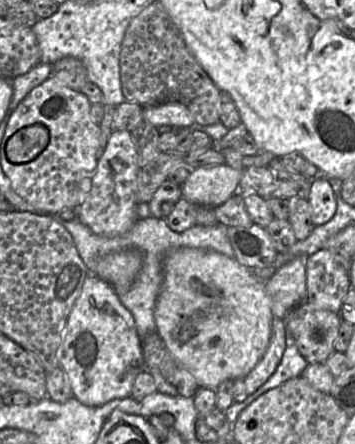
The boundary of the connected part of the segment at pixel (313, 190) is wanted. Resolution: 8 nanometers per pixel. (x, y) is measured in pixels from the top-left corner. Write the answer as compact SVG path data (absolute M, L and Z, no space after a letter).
M325 176L309 183L307 199L310 204L311 220L315 226L325 224L334 216L337 200L330 181Z

